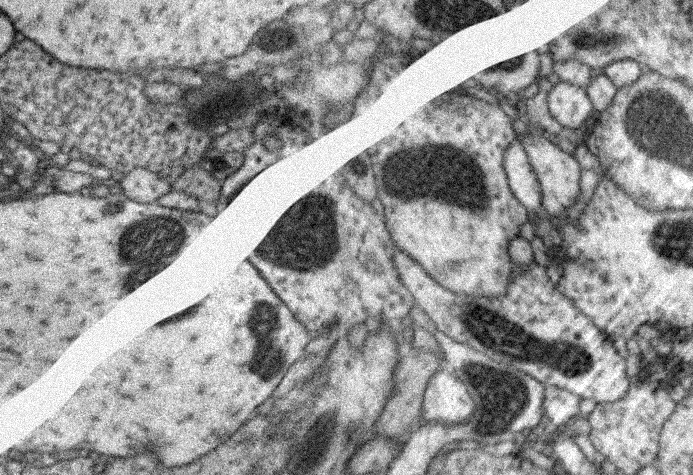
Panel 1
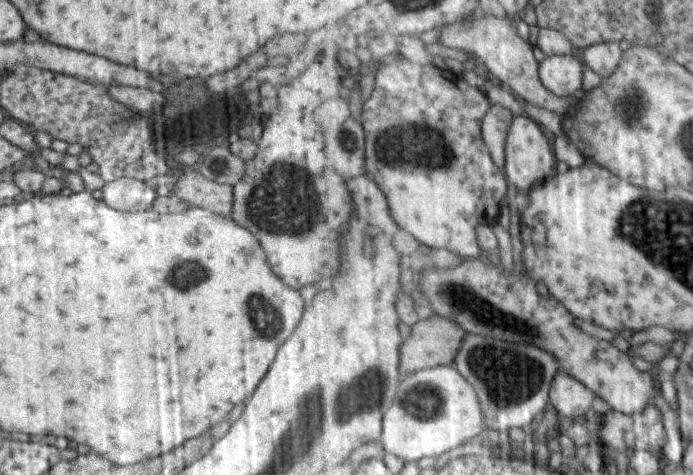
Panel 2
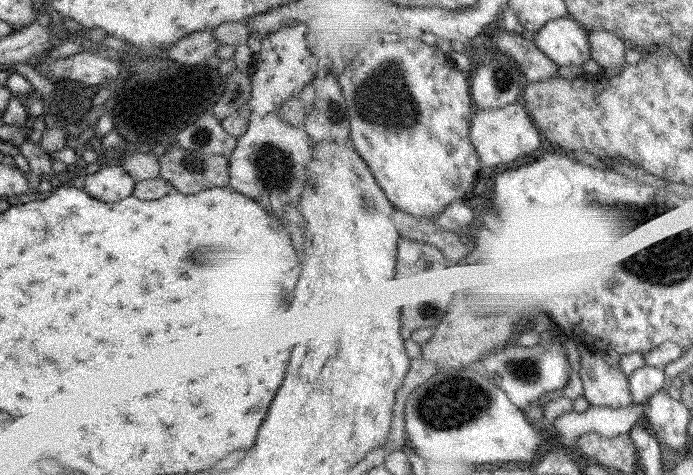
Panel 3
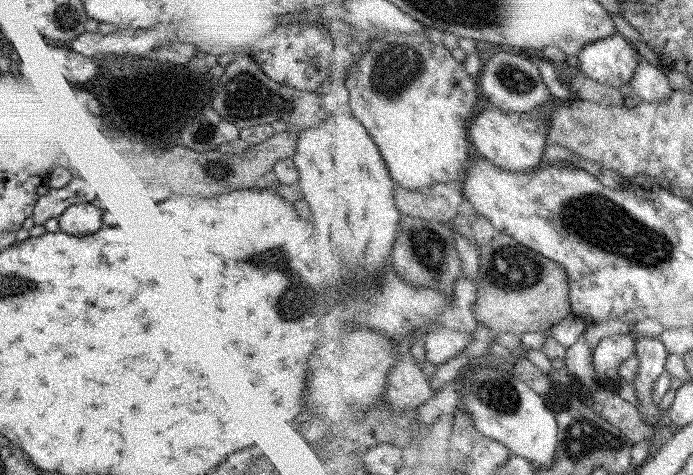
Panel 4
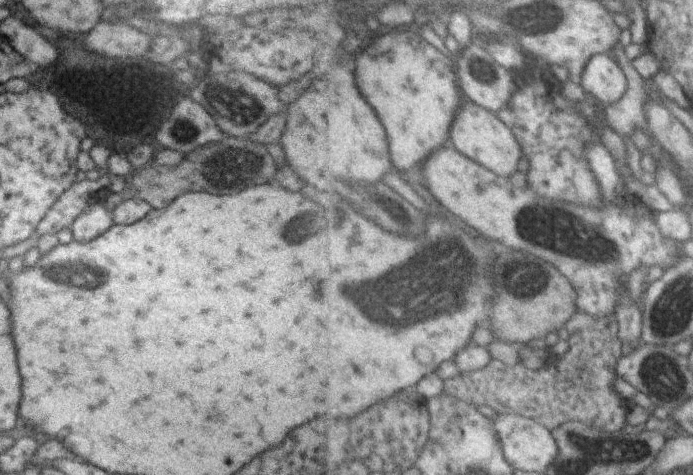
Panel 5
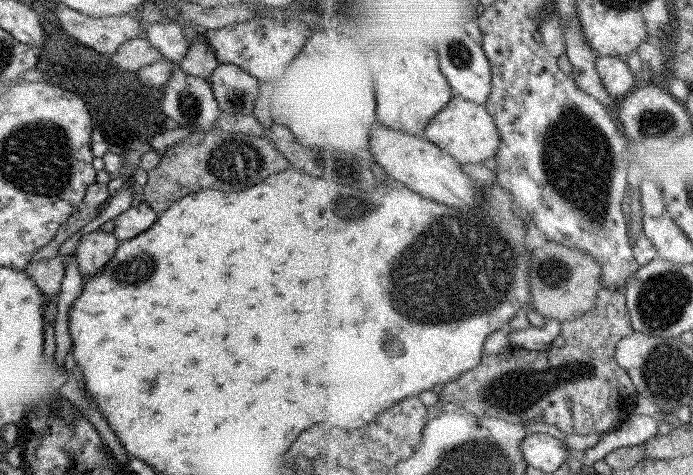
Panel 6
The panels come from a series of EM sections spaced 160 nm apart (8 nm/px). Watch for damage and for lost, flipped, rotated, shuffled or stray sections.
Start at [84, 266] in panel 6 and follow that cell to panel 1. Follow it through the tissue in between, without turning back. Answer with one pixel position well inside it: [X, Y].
[141, 186]

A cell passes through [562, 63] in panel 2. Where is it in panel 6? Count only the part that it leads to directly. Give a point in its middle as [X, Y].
[617, 76]

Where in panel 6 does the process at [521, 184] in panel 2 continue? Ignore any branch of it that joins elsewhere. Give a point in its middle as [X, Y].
[466, 130]

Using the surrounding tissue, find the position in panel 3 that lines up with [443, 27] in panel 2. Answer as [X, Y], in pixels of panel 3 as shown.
[436, 7]

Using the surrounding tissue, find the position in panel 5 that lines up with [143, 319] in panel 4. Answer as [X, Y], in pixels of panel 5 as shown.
[156, 310]

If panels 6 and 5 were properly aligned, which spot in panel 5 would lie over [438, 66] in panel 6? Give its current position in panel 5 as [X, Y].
[438, 66]

